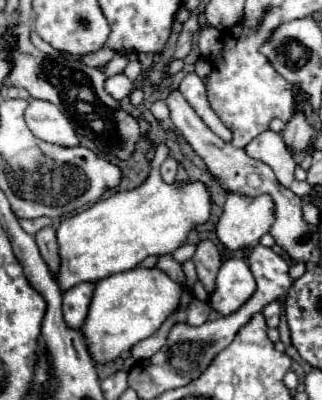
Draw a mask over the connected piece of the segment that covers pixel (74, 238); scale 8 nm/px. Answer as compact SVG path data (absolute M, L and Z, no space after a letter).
M160 159L152 161L152 173L140 187L100 199L58 225L56 239L60 247L60 267L54 277L60 291L68 291L82 281L100 281L108 275L130 271L148 255L172 253L186 241L188 231L194 225L208 221L208 189L202 183L168 185L160 179L158 169Z

